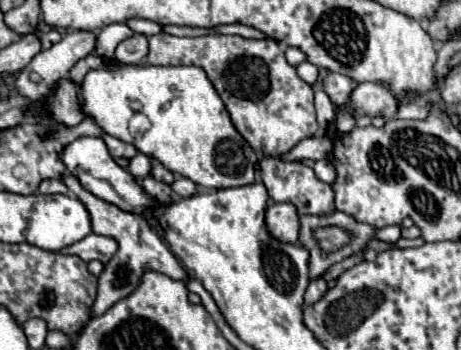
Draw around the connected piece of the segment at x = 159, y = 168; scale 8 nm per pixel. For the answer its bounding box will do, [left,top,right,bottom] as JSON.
[151,161,175,185]

